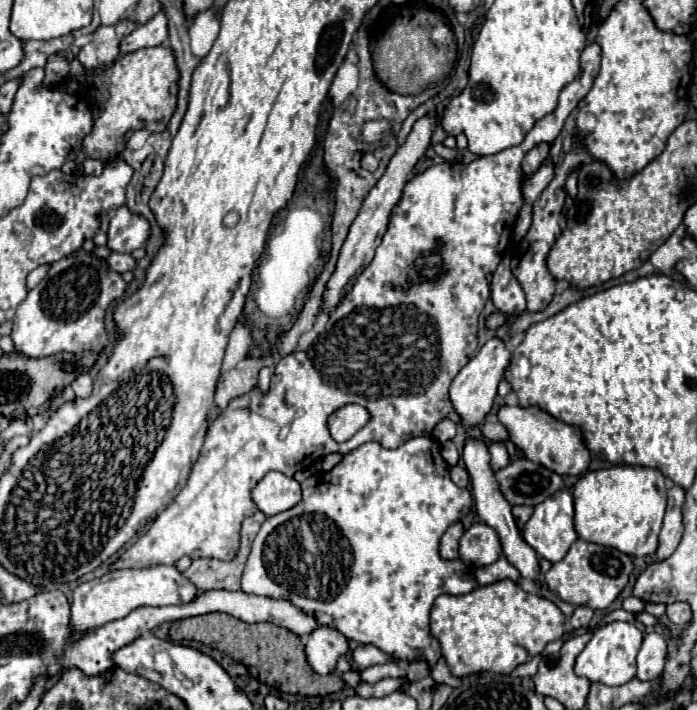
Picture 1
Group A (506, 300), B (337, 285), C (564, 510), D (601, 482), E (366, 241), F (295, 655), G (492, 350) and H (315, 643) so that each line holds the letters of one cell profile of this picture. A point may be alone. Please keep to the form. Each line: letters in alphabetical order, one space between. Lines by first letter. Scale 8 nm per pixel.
A
B E
C
D
F
G
H

